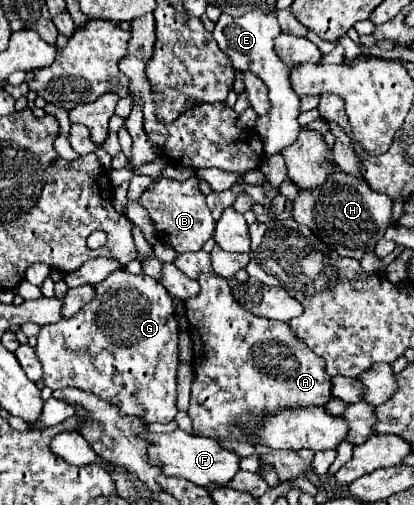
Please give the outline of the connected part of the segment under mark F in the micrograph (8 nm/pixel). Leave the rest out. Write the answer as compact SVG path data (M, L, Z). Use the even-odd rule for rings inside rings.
M175 430L169 434L153 434L153 438L147 438L151 444L151 462L157 466L163 466L163 472L167 476L179 476L185 478L197 486L205 488L219 488L227 486L233 476L241 470L239 468L239 456L233 450L223 448L217 440L213 438L199 438L191 436L183 430Z

